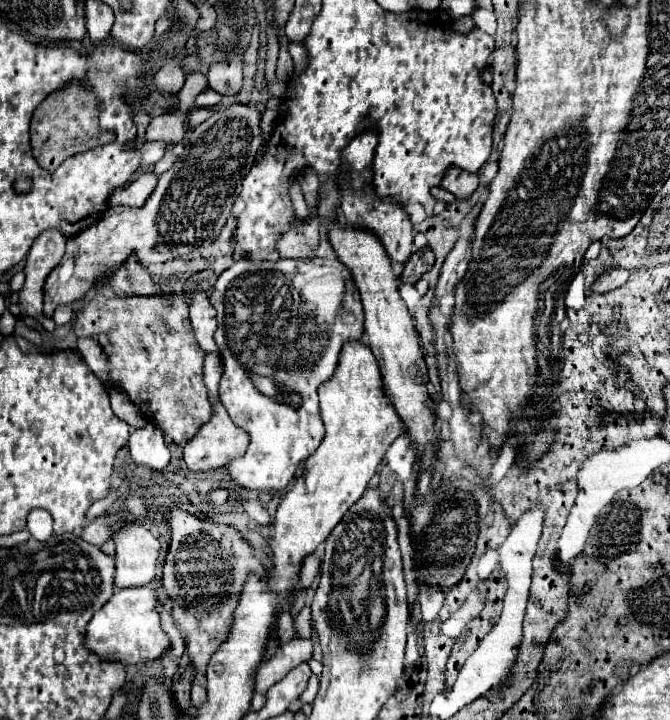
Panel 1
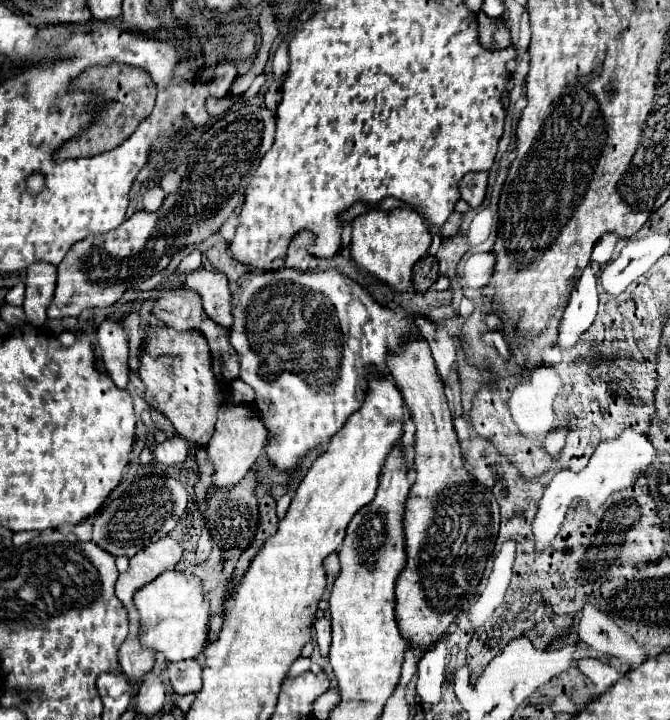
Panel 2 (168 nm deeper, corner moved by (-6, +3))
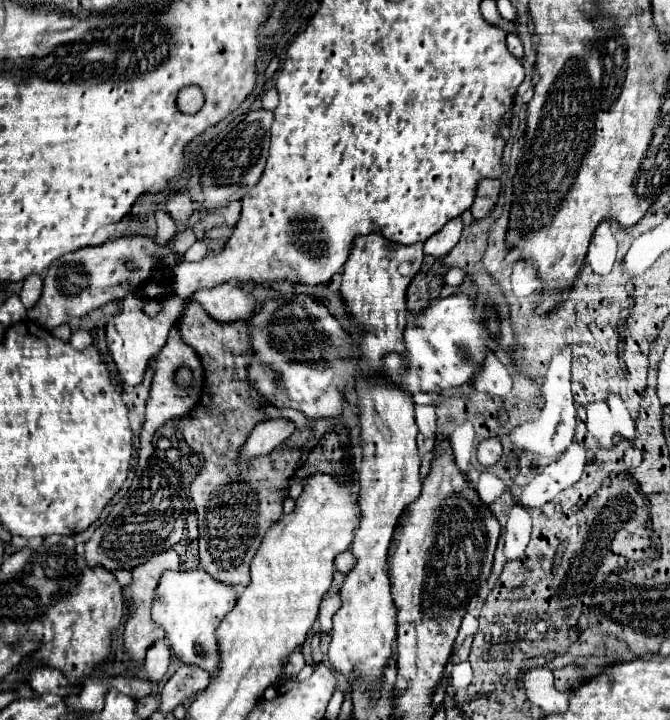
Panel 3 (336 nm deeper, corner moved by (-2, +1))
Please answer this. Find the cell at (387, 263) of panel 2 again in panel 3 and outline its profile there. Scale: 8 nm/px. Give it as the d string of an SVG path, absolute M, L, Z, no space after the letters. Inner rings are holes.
M370 233L366 237L358 237L354 241L352 253L344 265L342 285L340 285L340 297L346 305L346 311L352 315L354 325L362 333L360 349L362 357L356 369L356 393L358 393L358 409L360 409L360 447L362 447L362 465L358 469L358 481L360 481L360 523L354 531L354 543L352 553L356 553L356 567L346 575L346 581L342 585L342 607L334 615L334 631L330 633L330 649L328 659L346 679L354 675L356 679L364 679L370 687L370 693L374 699L380 697L380 677L382 671L392 657L392 641L396 639L396 605L390 591L390 577L388 577L388 547L394 535L394 529L398 525L400 515L408 509L410 503L414 503L422 489L420 479L420 455L416 445L416 419L414 419L414 401L412 395L404 389L398 389L396 385L388 383L384 377L384 365L382 359L388 353L404 355L404 327L408 323L408 309L406 309L406 287L410 285L412 277L420 271L422 265L422 247L424 243L414 243L410 247L398 245L388 241L386 237L378 233Z

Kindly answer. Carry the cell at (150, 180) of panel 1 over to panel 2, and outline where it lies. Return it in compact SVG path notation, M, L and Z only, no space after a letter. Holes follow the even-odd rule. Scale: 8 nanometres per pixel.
M152 185L146 189L144 197L142 197L142 203L144 203L144 209L146 211L156 211L156 209L162 206L165 199L165 193L161 186Z

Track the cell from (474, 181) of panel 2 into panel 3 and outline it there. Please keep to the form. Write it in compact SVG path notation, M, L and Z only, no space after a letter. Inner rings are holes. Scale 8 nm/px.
M484 179L478 185L476 191L476 201L472 205L472 215L474 219L484 219L490 215L490 211L496 207L500 197L500 181L498 179Z

